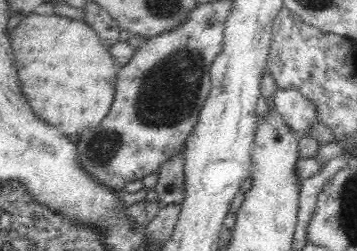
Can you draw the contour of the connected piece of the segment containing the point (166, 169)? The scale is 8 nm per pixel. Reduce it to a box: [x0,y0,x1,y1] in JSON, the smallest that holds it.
[154,144,185,206]

